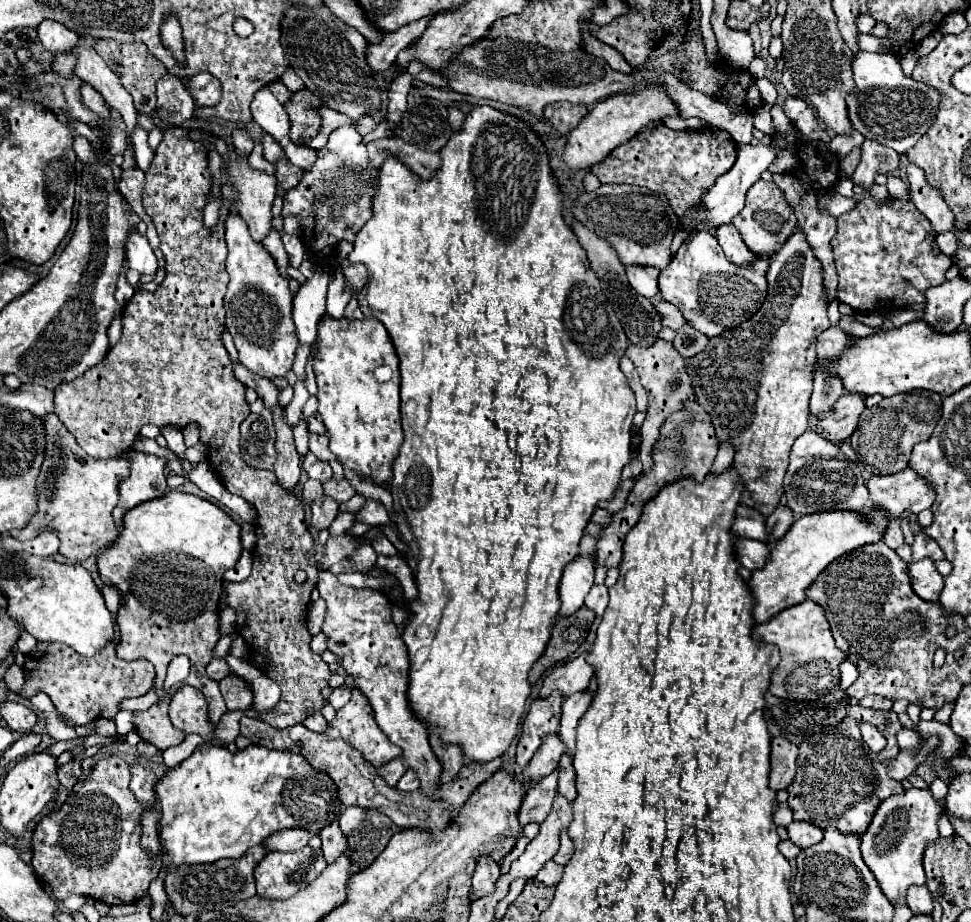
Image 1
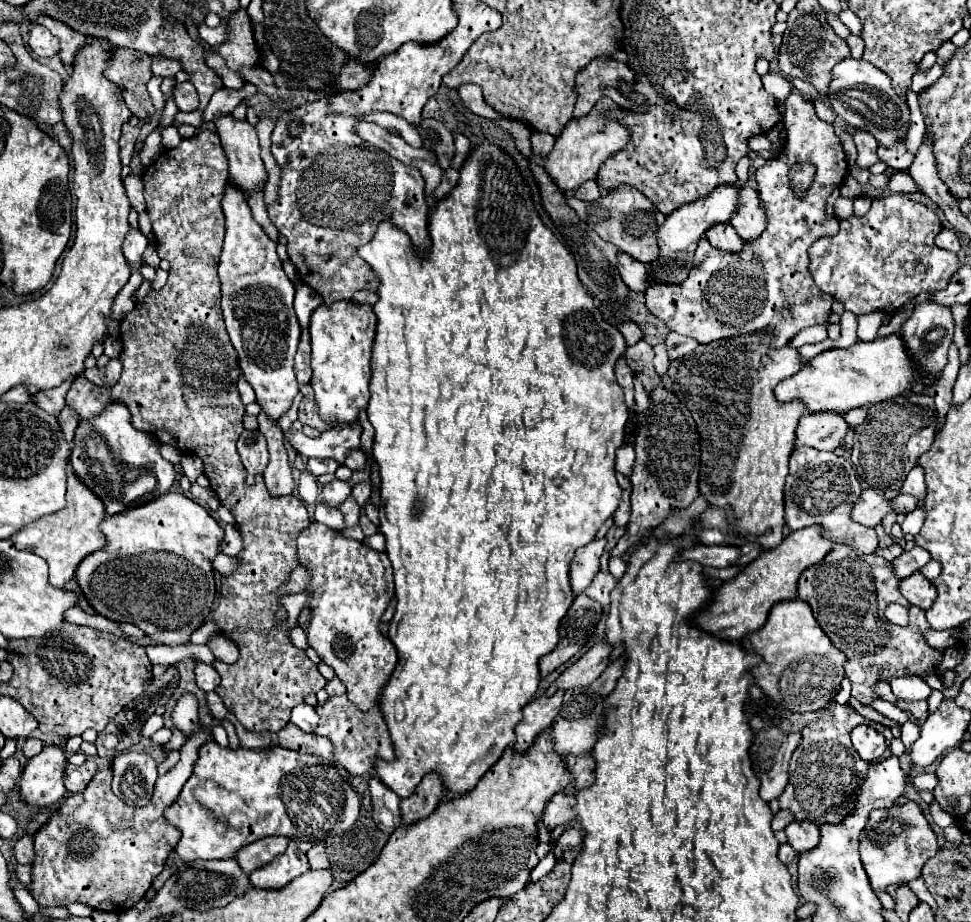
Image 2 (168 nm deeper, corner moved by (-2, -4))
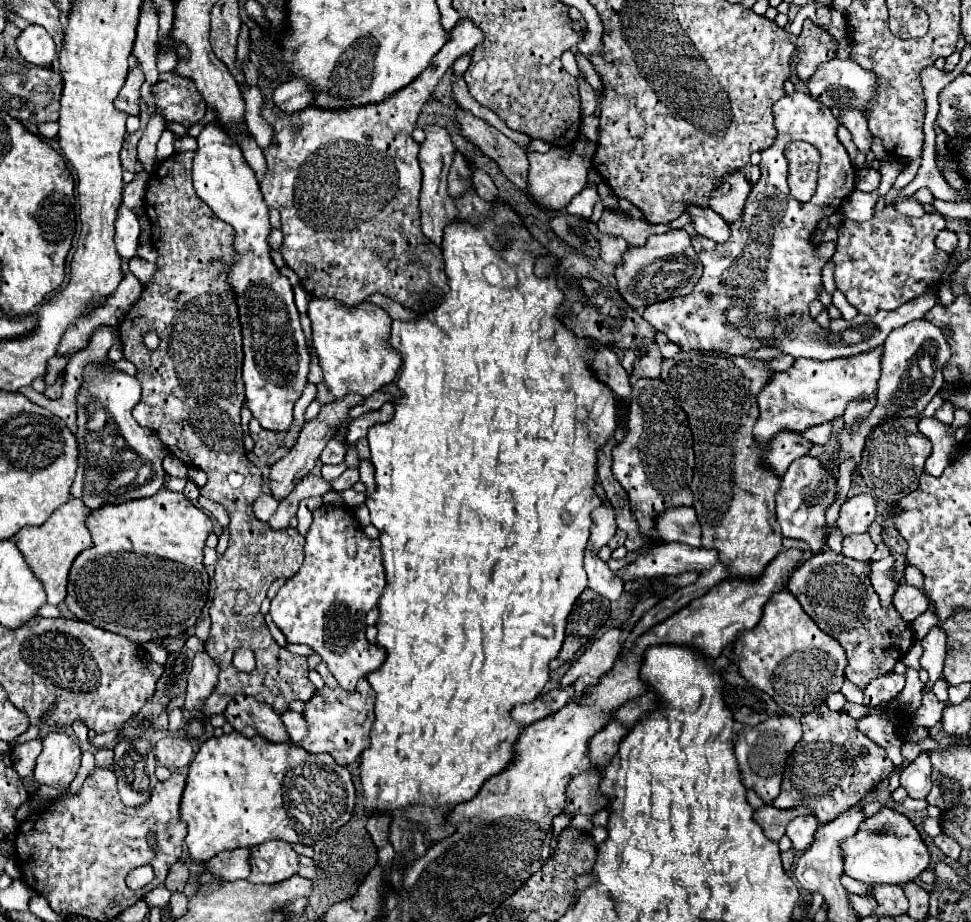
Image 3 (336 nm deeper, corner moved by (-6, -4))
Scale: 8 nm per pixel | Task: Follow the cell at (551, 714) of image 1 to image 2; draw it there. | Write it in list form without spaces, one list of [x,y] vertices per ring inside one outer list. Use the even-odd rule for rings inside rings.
[[[558,690],[554,696],[540,696],[530,704],[526,704],[526,708],[522,710],[522,722],[514,728],[514,734],[516,734],[514,748],[518,752],[528,750],[536,740],[536,736],[552,726],[552,720],[560,712],[562,696],[564,692]]]

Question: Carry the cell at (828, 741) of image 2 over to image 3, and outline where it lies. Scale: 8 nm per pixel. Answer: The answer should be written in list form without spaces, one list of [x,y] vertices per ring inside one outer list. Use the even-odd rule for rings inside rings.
[[[822,704],[820,708],[816,708],[816,712],[804,714],[800,722],[804,728],[804,736],[788,756],[782,792],[772,802],[776,808],[808,806],[814,810],[816,820],[824,824],[834,820],[840,812],[844,812],[856,800],[860,800],[860,796],[864,796],[864,792],[868,790],[868,774],[890,774],[888,766],[890,770],[894,770],[884,748],[876,742],[872,748],[868,748],[868,742],[872,740],[858,730],[856,720],[850,718],[844,710],[832,712],[826,704]],[[864,748],[868,748],[866,756],[860,752]]]

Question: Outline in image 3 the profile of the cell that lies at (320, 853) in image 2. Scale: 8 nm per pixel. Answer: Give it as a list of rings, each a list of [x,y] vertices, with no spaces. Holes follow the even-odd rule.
[[[300,856],[300,876],[304,878],[316,878],[318,876],[318,866],[314,864],[312,858],[306,858],[306,856]]]

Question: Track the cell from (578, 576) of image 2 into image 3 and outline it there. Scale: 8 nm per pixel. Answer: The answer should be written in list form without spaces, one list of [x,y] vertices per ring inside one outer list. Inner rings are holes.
[[[604,502],[596,512],[592,512],[592,534],[588,540],[588,550],[592,550],[594,554],[600,552],[600,548],[608,546],[608,542],[614,538],[616,534],[616,522],[614,522],[614,510],[610,508],[608,502]]]

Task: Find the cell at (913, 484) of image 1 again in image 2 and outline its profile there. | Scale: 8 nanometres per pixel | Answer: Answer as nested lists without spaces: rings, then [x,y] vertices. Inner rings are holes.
[[[874,488],[862,490],[858,502],[852,508],[852,520],[856,520],[858,524],[864,524],[868,528],[874,528],[882,522],[882,518],[892,512],[890,508],[890,500],[882,494],[878,494]]]

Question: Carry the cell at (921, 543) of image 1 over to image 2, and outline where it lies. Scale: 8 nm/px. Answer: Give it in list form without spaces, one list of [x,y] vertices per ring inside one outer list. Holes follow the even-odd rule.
[[[914,546],[912,550],[906,550],[898,558],[894,558],[892,566],[894,566],[896,576],[902,580],[902,578],[908,578],[910,574],[914,574],[916,570],[920,570],[928,562],[930,562],[930,554],[924,548]]]

